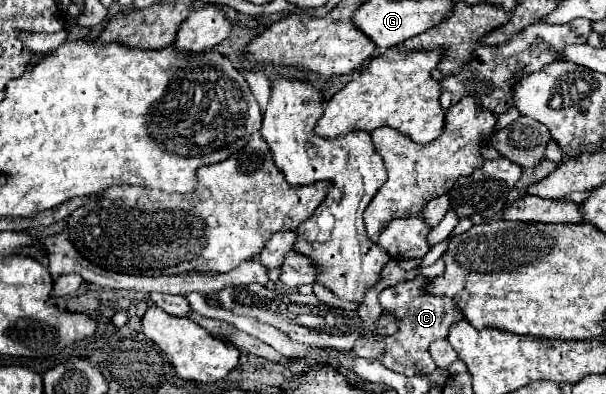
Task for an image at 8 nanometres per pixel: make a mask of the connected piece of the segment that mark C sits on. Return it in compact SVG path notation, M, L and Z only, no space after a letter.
M415 277L411 281L397 283L393 287L387 287L385 291L379 293L379 303L385 307L385 311L395 311L397 317L401 319L397 333L383 337L379 341L375 339L359 339L355 345L355 355L357 357L367 357L367 359L377 359L391 371L403 373L403 375L429 375L429 371L435 371L435 363L429 355L429 345L437 339L447 337L449 327L459 321L463 315L457 311L457 303L453 299L445 299L439 295L429 295L425 291L425 283L429 283L427 277Z

